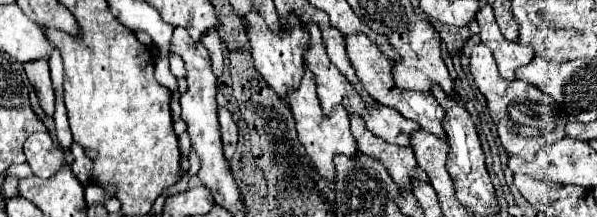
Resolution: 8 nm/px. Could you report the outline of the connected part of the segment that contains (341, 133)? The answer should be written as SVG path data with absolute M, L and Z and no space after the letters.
M306 67L306 75L300 83L298 89L288 89L288 95L286 95L286 101L294 113L294 119L296 119L296 131L298 131L298 139L300 143L304 145L306 153L312 157L316 169L320 171L322 177L326 179L334 179L334 163L332 163L332 157L336 153L342 153L342 155L356 155L356 141L350 133L350 121L348 121L348 111L344 111L344 107L334 107L330 115L324 115L322 107L320 107L320 101L318 101L318 95L316 95L316 81L314 81L314 75L308 71Z

